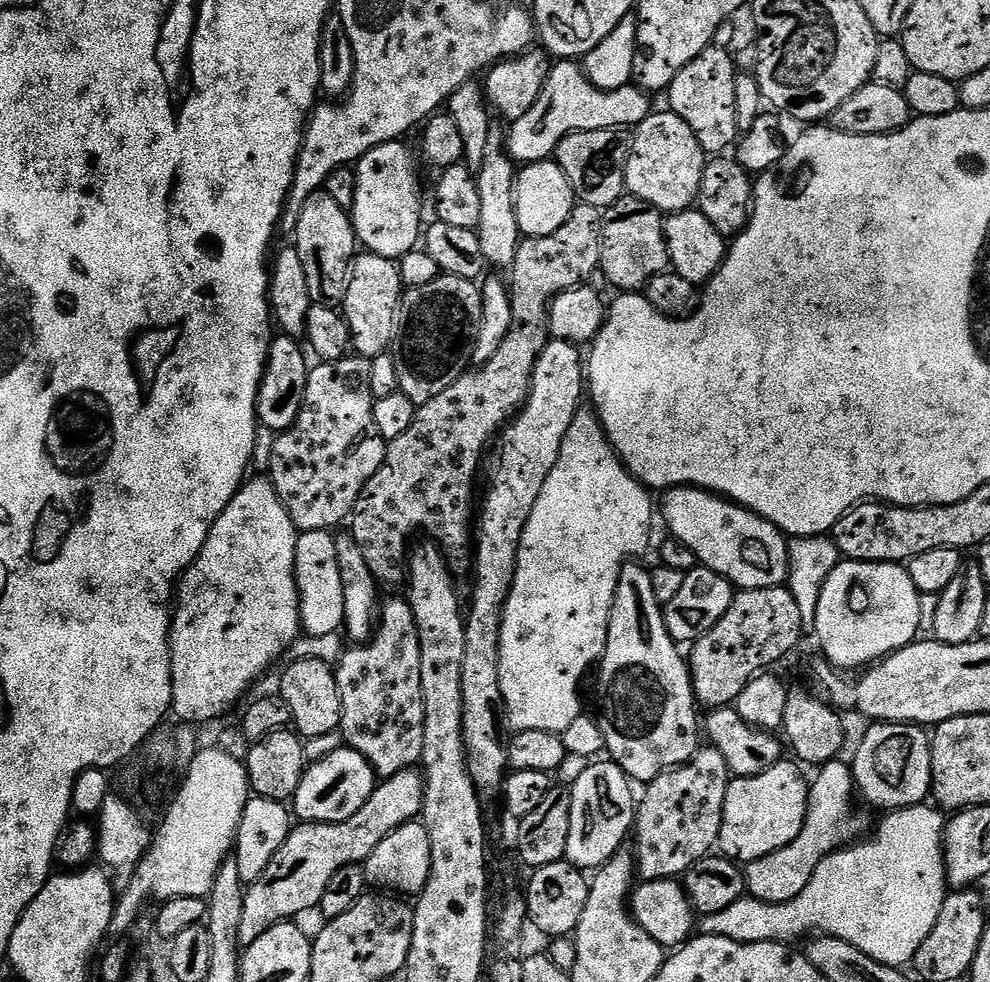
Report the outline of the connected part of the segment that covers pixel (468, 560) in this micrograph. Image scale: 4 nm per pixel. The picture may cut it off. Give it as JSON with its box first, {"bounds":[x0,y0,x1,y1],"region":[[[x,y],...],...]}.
{"bounds":[350,203,602,581],"region":[[[577,203],[576,208],[570,214],[570,218],[566,218],[566,222],[562,222],[562,226],[558,226],[558,230],[554,230],[554,234],[546,234],[545,236],[529,236],[521,239],[516,257],[510,269],[510,291],[512,293],[512,321],[510,322],[510,334],[506,334],[506,342],[502,342],[502,346],[498,350],[498,354],[494,354],[494,358],[490,358],[484,364],[473,367],[467,372],[463,372],[458,378],[458,382],[454,382],[454,386],[446,386],[446,390],[442,390],[442,394],[438,394],[438,398],[430,398],[430,402],[419,405],[416,410],[414,422],[410,422],[410,426],[403,434],[398,434],[398,438],[387,441],[384,450],[384,461],[382,466],[378,466],[378,470],[374,474],[374,478],[370,478],[370,482],[366,482],[366,486],[362,490],[362,494],[358,498],[358,502],[354,506],[350,517],[350,535],[354,538],[354,542],[358,542],[358,550],[362,550],[362,558],[366,558],[366,566],[370,566],[370,570],[376,575],[377,581],[401,579],[402,569],[406,564],[406,557],[410,552],[410,543],[408,539],[411,536],[416,536],[419,532],[425,532],[427,539],[435,544],[441,552],[444,553],[449,565],[453,569],[464,568],[473,563],[474,560],[474,504],[472,508],[472,499],[476,496],[476,471],[480,468],[480,459],[484,456],[484,451],[488,448],[488,443],[497,439],[498,433],[515,417],[516,413],[524,406],[525,400],[528,398],[528,391],[532,385],[532,375],[536,366],[536,359],[542,354],[542,350],[547,346],[550,333],[548,330],[548,305],[552,299],[558,294],[562,294],[571,288],[579,288],[590,278],[591,271],[600,267],[600,255],[602,254],[602,219],[601,209],[590,206],[589,204]]]}

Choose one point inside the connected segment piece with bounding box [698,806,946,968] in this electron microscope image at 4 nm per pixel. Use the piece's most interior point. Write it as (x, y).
(883, 895)

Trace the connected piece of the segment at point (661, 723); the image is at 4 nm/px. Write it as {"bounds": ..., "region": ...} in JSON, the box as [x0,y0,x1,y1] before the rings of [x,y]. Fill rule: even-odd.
{"bounds":[596,562,702,782],"region":[[[640,562],[625,563],[616,583],[616,596],[612,599],[608,637],[598,664],[600,681],[596,684],[596,696],[600,699],[598,719],[607,755],[612,755],[609,756],[611,763],[618,765],[633,782],[647,782],[671,768],[687,764],[702,744],[702,724],[699,719],[696,721],[698,705],[692,689],[692,673],[685,653],[676,648],[679,648],[677,641],[668,632],[662,600],[660,604],[651,574]]]}

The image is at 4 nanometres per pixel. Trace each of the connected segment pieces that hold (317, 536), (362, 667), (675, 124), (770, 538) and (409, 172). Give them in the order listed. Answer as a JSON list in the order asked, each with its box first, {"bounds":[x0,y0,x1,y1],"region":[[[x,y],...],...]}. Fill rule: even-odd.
[{"bounds":[296,531,344,636],"region":[[[331,531],[300,532],[296,537],[296,591],[300,597],[300,622],[305,633],[332,636],[344,622],[344,590],[338,570],[336,536]]]},{"bounds":[334,599,426,778],"region":[[[407,599],[383,601],[378,612],[378,627],[371,640],[367,644],[358,644],[349,647],[349,652],[344,652],[340,656],[340,661],[335,661],[334,671],[338,682],[338,694],[342,702],[342,714],[340,715],[340,727],[338,729],[343,743],[349,748],[353,748],[358,754],[370,762],[370,766],[376,771],[377,777],[387,778],[398,774],[407,768],[415,769],[420,764],[422,758],[422,730],[426,722],[426,710],[422,706],[422,650],[418,642],[418,626],[414,622],[414,614],[410,610]]]},{"bounds":[624,110,706,214],"region":[[[671,110],[663,111],[653,111],[641,124],[636,125],[631,133],[624,186],[631,195],[642,202],[650,202],[650,206],[654,206],[662,214],[687,212],[696,204],[696,195],[702,186],[706,154],[698,138],[694,138],[694,130],[690,130],[690,126],[686,126],[686,122],[678,118],[678,114]]]},{"bounds":[663,488,789,590],"region":[[[670,488],[663,496],[664,520],[672,531],[669,532],[671,539],[686,542],[703,567],[724,576],[740,590],[778,588],[787,581],[789,541],[766,518],[702,488]]]},{"bounds":[350,140,422,262],"region":[[[391,140],[366,153],[354,171],[356,189],[350,215],[357,241],[376,256],[399,262],[422,240],[419,214],[404,212],[404,208],[416,208],[420,204],[420,172],[416,169],[416,156],[404,142]]]}]

